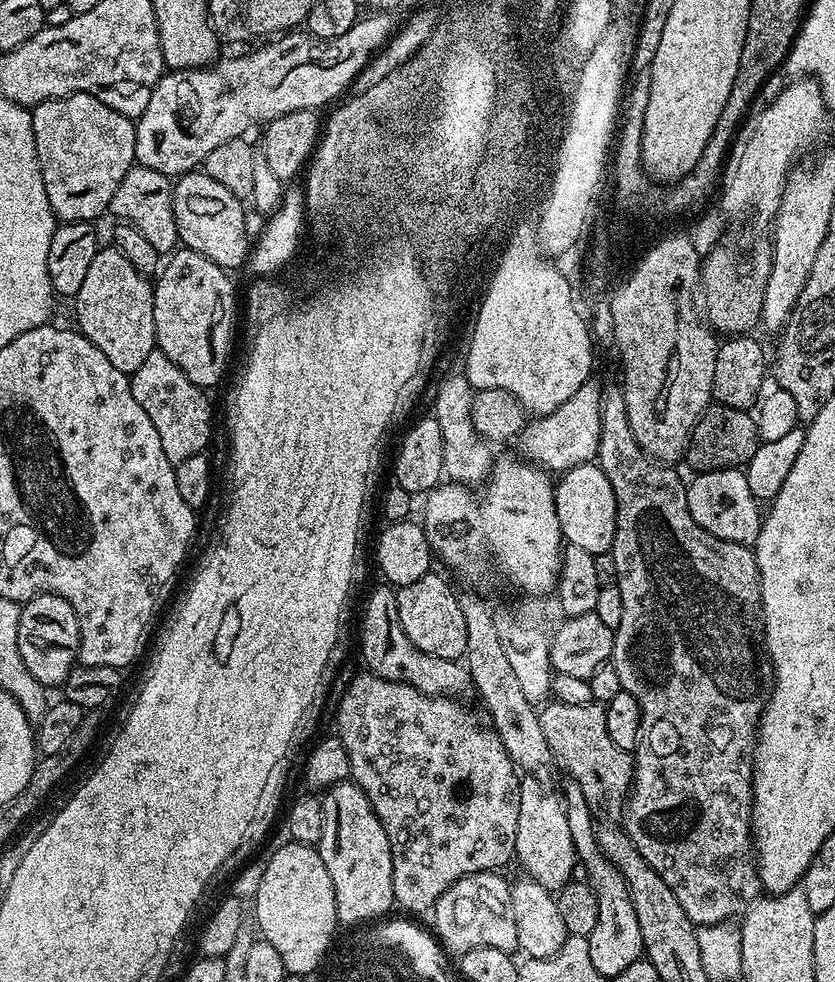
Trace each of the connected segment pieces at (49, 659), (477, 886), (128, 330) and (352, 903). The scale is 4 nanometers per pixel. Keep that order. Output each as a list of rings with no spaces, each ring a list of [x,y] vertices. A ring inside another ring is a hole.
[[[41,592],[30,600],[24,601],[18,618],[18,654],[22,654],[22,662],[26,662],[26,670],[38,678],[38,682],[45,686],[63,685],[70,670],[76,667],[80,654],[80,623],[70,602],[54,593]]]
[[[499,871],[475,872],[469,876],[458,878],[448,887],[442,895],[436,899],[435,908],[431,909],[434,936],[441,947],[453,957],[459,958],[466,954],[466,950],[478,946],[490,946],[494,950],[515,953],[518,949],[518,926],[514,926],[514,914],[512,913],[512,890],[509,881],[500,877]]]
[[[109,246],[96,251],[86,279],[74,297],[75,327],[90,342],[94,342],[102,354],[106,354],[106,359],[117,370],[134,373],[152,352],[157,351],[152,290],[149,277],[138,271],[119,248]]]
[[[351,779],[326,789],[322,796],[322,838],[318,851],[334,882],[336,918],[341,925],[364,926],[387,917],[394,908],[394,862],[390,838],[370,806],[370,798]]]

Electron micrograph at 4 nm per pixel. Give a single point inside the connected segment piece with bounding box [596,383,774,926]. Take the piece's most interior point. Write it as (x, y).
(688, 647)

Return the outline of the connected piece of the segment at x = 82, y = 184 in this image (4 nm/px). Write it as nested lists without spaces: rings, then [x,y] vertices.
[[[85,92],[47,100],[35,105],[31,113],[36,153],[52,213],[60,222],[96,222],[103,212],[111,209],[118,182],[122,182],[136,164],[136,125],[133,117],[118,114],[118,110],[106,106],[106,102],[98,102],[98,98]]]

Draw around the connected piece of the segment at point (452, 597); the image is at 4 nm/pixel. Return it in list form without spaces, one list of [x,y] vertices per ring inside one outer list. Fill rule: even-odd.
[[[433,570],[418,578],[418,582],[410,582],[410,586],[395,589],[398,622],[402,622],[402,630],[406,630],[406,638],[410,638],[410,642],[414,642],[414,646],[418,646],[422,654],[434,654],[434,658],[460,662],[468,655],[466,618],[462,615],[457,589],[452,589],[438,572]]]

